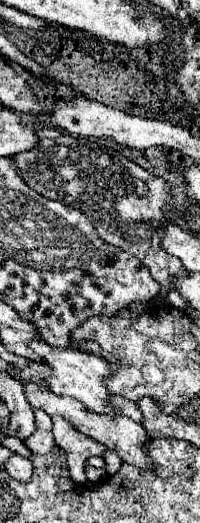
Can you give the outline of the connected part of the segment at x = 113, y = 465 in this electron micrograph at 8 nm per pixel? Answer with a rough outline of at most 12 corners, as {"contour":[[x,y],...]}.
{"contour":[[110,449],[104,453],[106,473],[114,475],[122,459],[114,455]]}

